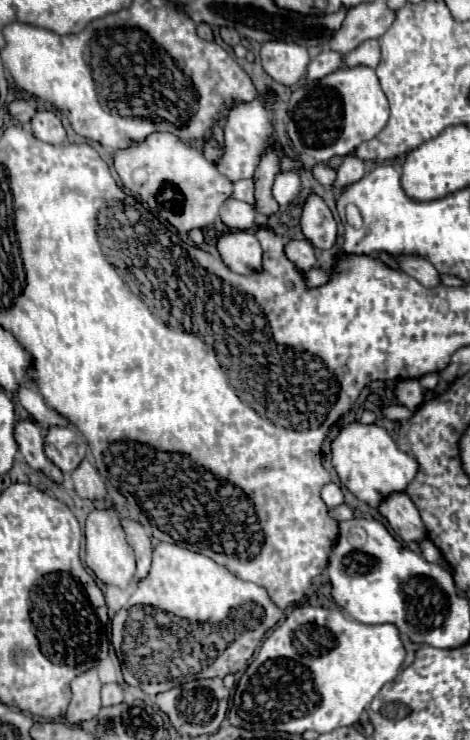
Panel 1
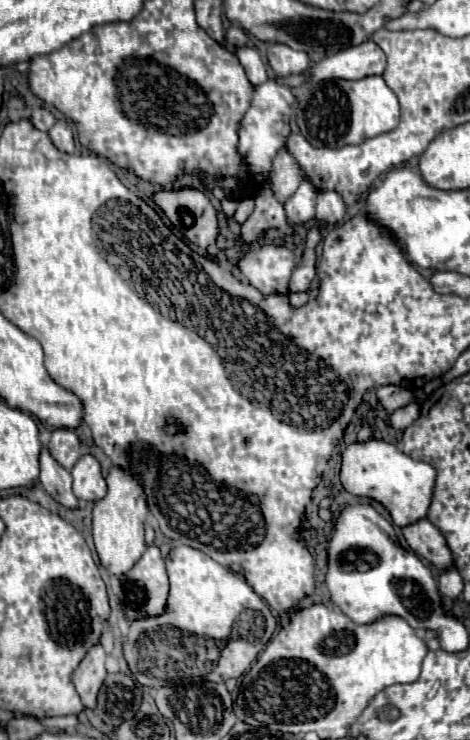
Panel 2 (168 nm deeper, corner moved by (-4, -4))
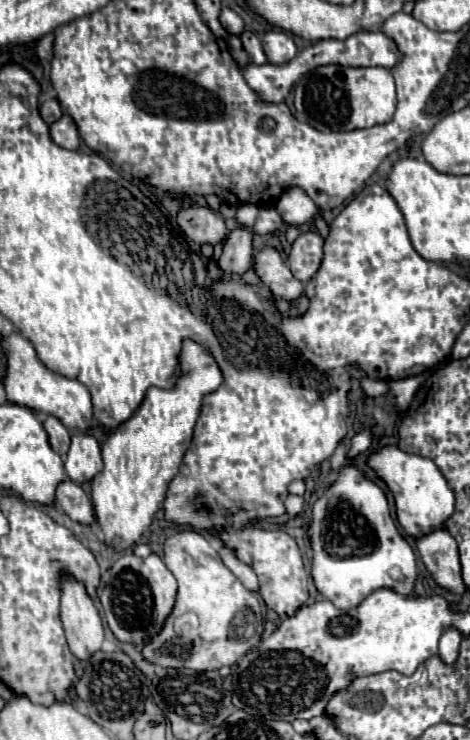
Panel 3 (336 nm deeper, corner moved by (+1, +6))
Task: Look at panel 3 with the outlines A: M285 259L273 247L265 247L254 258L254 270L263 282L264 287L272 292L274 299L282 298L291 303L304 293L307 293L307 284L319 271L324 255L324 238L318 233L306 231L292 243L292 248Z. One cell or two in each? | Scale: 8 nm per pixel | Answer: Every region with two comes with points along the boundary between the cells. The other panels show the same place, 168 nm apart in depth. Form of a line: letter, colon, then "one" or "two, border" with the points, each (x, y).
A: two, border (285, 259), (290, 272), (298, 280), (306, 284)

